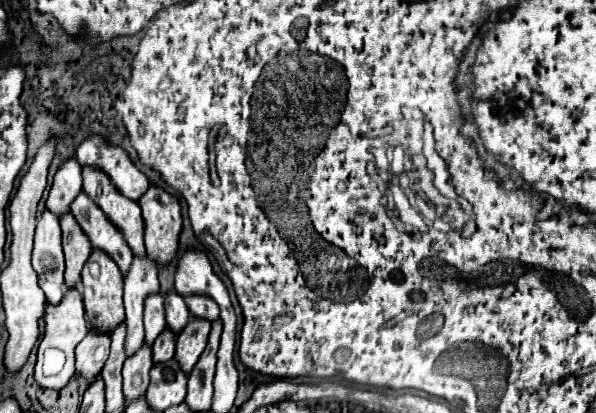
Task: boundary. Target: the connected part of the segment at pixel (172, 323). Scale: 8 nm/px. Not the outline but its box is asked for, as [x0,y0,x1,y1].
[166,290,190,336]

